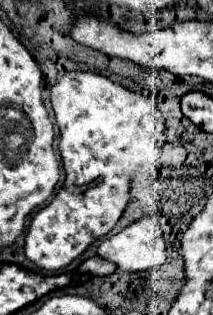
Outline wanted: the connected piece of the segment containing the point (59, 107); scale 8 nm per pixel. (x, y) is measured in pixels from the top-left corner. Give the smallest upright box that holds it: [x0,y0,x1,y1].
[25,72,165,272]

